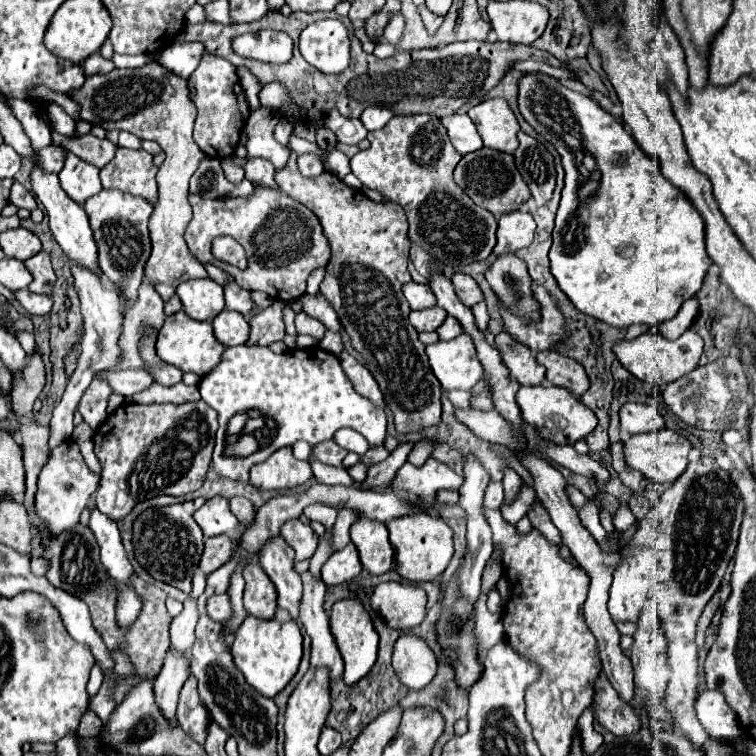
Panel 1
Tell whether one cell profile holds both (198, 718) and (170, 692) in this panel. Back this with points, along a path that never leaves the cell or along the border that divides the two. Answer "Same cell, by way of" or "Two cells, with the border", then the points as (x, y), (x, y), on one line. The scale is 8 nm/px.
Two cells, with the border (179, 725), (177, 719), (177, 707), (184, 682), (186, 682), (186, 680), (189, 678), (189, 675)

